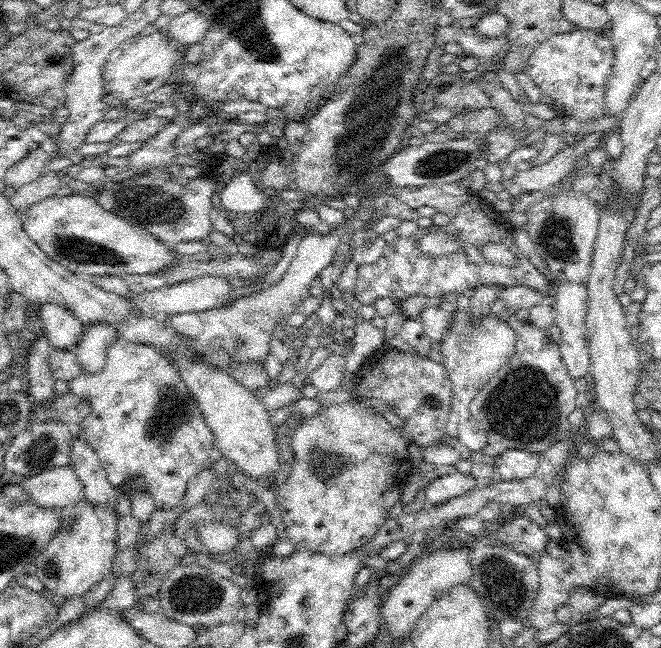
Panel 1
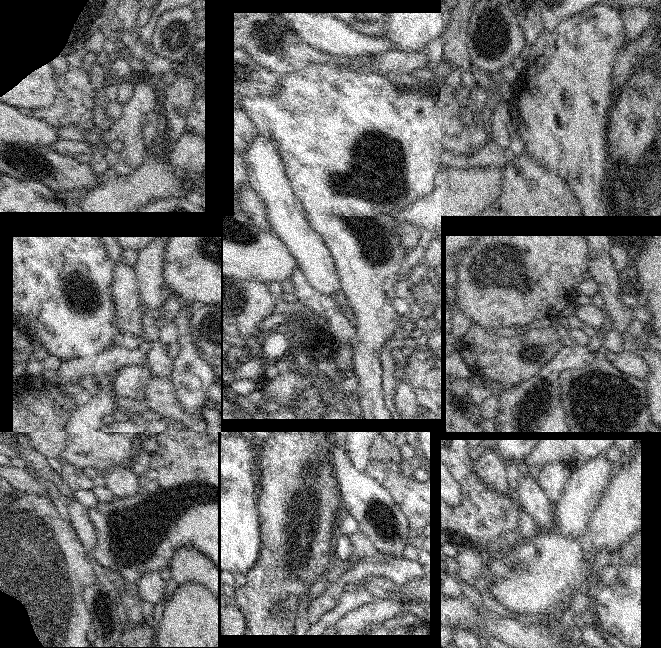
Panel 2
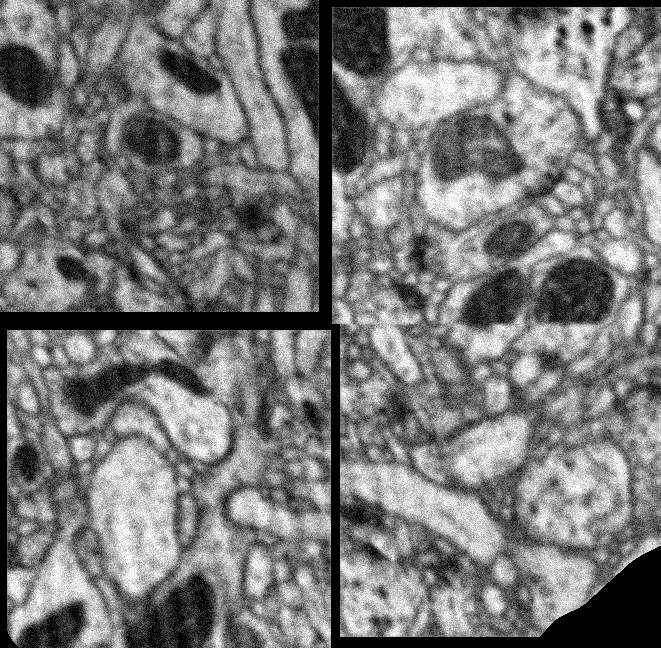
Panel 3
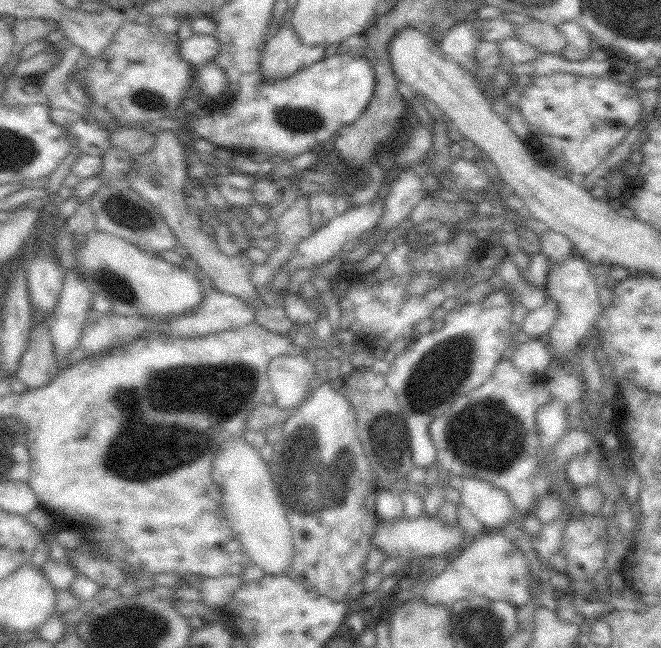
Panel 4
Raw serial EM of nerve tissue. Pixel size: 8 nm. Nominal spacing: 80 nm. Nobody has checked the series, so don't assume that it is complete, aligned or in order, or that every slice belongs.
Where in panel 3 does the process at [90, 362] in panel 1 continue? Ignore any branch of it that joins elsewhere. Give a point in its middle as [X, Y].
[235, 41]

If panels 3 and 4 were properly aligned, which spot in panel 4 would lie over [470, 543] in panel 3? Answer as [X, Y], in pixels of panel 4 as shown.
[630, 227]

